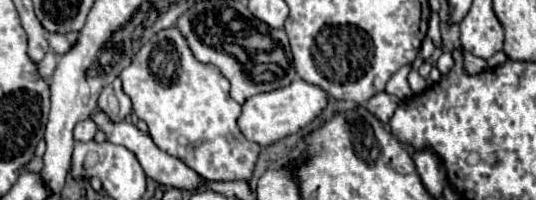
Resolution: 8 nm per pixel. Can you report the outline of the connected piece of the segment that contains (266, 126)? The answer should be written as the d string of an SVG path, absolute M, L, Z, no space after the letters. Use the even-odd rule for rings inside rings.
M297 78L285 88L279 88L273 92L263 92L263 94L249 98L243 104L239 128L243 130L247 140L257 142L261 146L271 146L271 144L283 140L285 136L291 136L297 130L311 124L325 108L327 108L327 94L323 94L323 90L319 90L319 86L311 86L309 82L303 82L301 78Z

